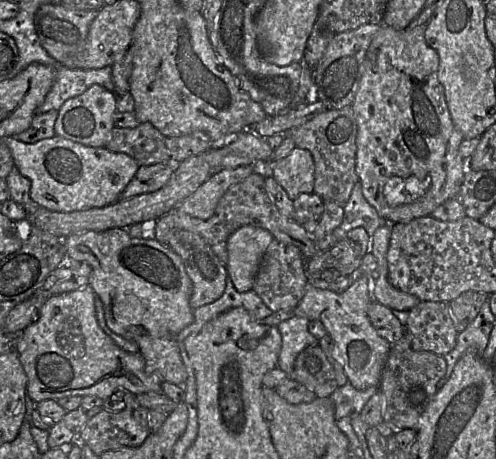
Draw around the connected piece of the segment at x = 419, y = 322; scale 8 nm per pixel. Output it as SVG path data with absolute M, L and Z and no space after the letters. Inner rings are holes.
M421 301L408 311L406 332L410 334L413 349L430 351L444 356L452 351L456 345L459 332L450 310L449 302Z

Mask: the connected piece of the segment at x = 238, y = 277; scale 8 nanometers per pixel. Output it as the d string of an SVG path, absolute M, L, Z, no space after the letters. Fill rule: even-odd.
M244 225L227 240L227 272L239 292L253 289L259 265L273 235L266 229Z

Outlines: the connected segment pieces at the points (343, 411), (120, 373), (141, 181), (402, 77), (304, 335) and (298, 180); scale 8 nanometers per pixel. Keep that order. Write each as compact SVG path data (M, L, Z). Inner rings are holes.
M350 382L337 388L330 396L335 404L336 421L343 417L360 414L365 404L377 391L379 387L376 386L358 390Z
M90 285L67 293L52 295L42 305L38 319L26 327L19 344L18 358L27 375L27 394L34 403L58 400L68 396L97 396L109 398L116 389L127 389L137 395L143 392L162 393L165 381L159 373L146 370L143 355L129 353L120 348L100 327L95 312L95 292Z
M171 157L167 163L140 166L119 199L127 199L159 190L168 182L173 171Z
M381 24L379 31L375 34L367 49L361 67L358 90L351 105L357 122L355 169L362 186L363 195L376 209L379 216L386 219L391 224L407 223L419 217L429 216L436 207L446 200L458 197L468 168L468 165L465 164L465 160L460 155L459 149L464 137L462 133L455 128L452 122L446 102L445 89L438 79L439 55L436 50L426 43L426 27L427 24L422 24L414 28L409 28L408 26L403 30L396 30L386 24Z
M295 315L277 325L282 336L278 366L288 376L293 372L298 354L306 347L319 345L319 339L310 333L308 324L306 317Z
M295 147L286 157L270 164L273 178L292 200L302 193L314 192L315 167L308 150Z

